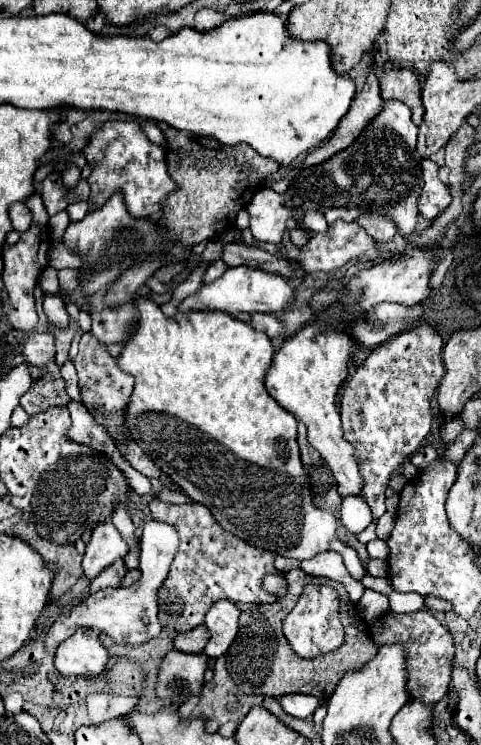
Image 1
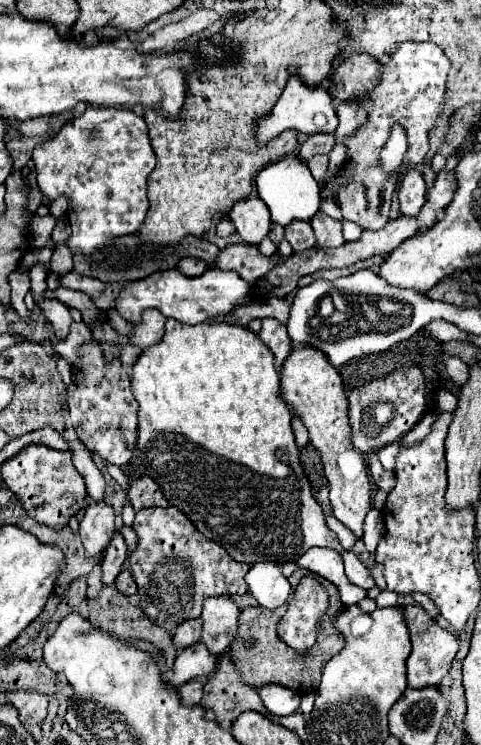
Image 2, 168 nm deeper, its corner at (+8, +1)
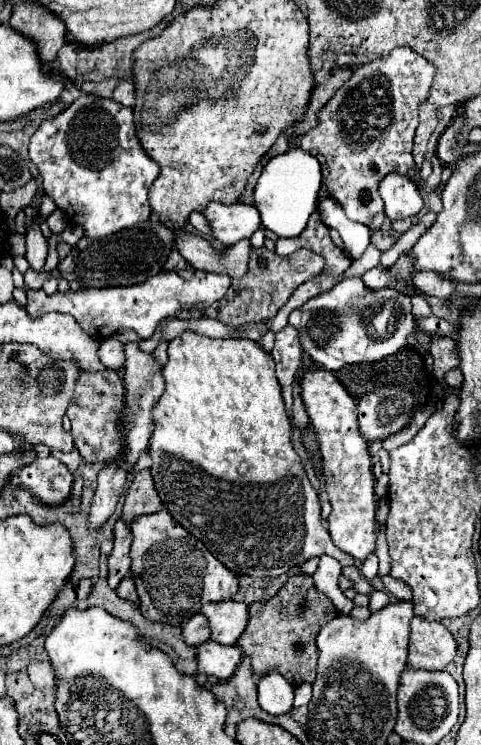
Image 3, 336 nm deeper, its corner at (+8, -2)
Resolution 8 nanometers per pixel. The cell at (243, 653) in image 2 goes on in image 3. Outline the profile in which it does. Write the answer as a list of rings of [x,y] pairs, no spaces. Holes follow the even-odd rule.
[[[311,575],[292,576],[275,597],[249,605],[249,625],[239,637],[237,645],[251,659],[255,675],[263,677],[269,671],[281,673],[293,687],[301,683],[313,683],[317,647],[315,635],[323,623],[329,623],[337,615],[335,607],[325,595],[319,595]]]

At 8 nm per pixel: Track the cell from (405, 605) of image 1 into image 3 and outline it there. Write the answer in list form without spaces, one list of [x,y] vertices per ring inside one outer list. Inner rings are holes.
[[[371,591],[369,593],[369,609],[371,611],[379,611],[379,609],[383,609],[385,605],[389,603],[389,597],[383,593],[383,591]]]

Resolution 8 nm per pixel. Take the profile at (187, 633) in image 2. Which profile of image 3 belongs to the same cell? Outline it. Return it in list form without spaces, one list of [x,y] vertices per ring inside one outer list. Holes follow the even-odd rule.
[[[201,613],[193,615],[191,619],[187,619],[187,621],[181,625],[181,629],[183,629],[183,639],[185,639],[191,647],[199,647],[201,643],[209,641],[209,623],[207,623],[207,619],[205,619]]]

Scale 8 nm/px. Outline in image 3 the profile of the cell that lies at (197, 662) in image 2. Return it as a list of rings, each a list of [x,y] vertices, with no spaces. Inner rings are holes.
[[[207,641],[197,647],[199,673],[213,675],[217,679],[229,679],[235,673],[241,655],[243,653],[237,645],[221,645],[217,641]]]

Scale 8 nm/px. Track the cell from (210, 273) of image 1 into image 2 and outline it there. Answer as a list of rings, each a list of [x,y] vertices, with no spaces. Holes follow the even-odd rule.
[[[183,258],[179,262],[179,272],[183,272],[185,276],[201,276],[207,270],[207,264],[199,258]]]

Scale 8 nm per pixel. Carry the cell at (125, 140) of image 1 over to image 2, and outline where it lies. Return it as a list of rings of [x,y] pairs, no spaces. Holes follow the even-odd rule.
[[[87,108],[81,118],[71,120],[53,140],[39,144],[33,150],[33,162],[37,170],[37,184],[45,198],[57,198],[65,194],[69,198],[67,220],[71,224],[71,238],[67,246],[71,254],[89,256],[99,250],[107,240],[115,236],[135,234],[149,210],[147,178],[155,170],[155,154],[151,150],[147,124],[143,116],[137,116],[127,108]]]

